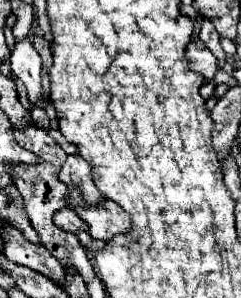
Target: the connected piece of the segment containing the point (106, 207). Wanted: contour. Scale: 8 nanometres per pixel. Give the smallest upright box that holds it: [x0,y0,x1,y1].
[69,191,131,241]

